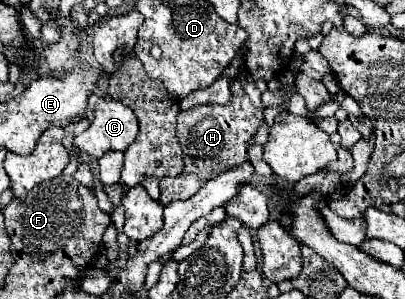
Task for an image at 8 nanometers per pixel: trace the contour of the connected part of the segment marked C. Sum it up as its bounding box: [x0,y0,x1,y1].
[75,99,139,157]

